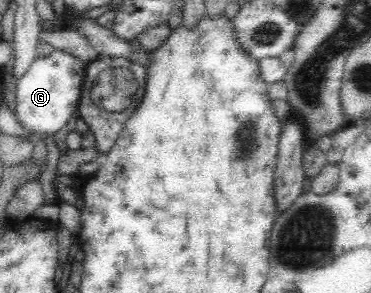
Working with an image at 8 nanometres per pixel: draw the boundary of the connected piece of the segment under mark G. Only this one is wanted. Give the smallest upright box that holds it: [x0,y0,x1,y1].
[16,49,87,135]

